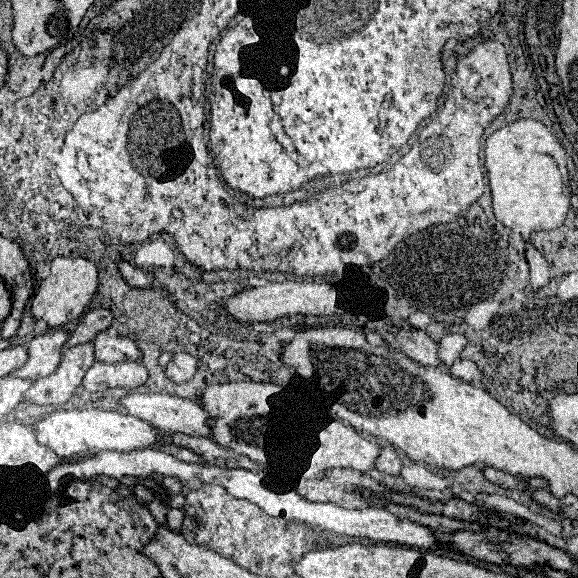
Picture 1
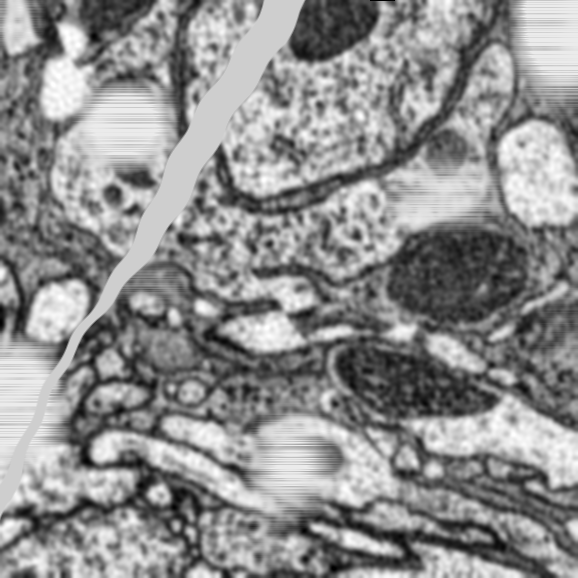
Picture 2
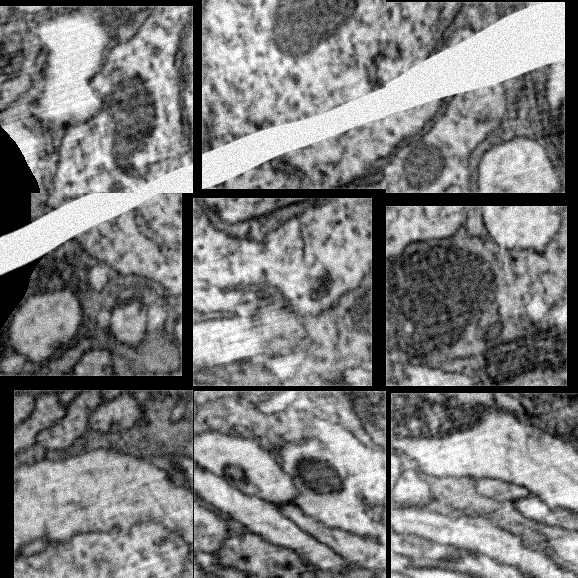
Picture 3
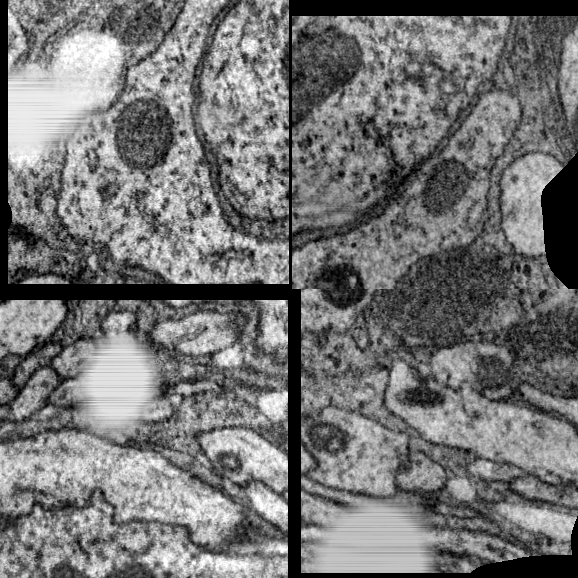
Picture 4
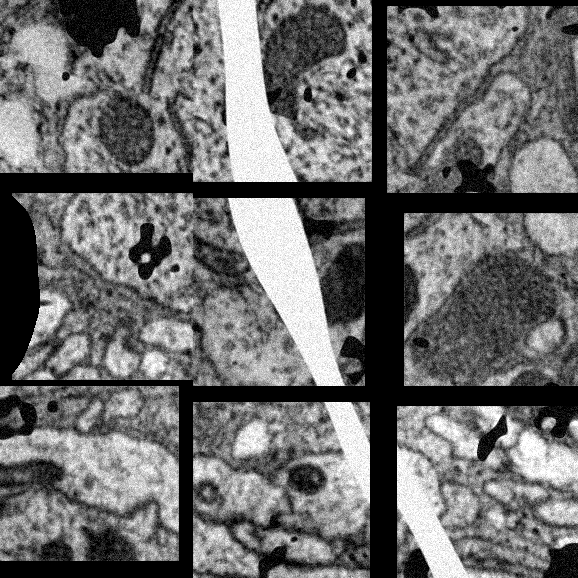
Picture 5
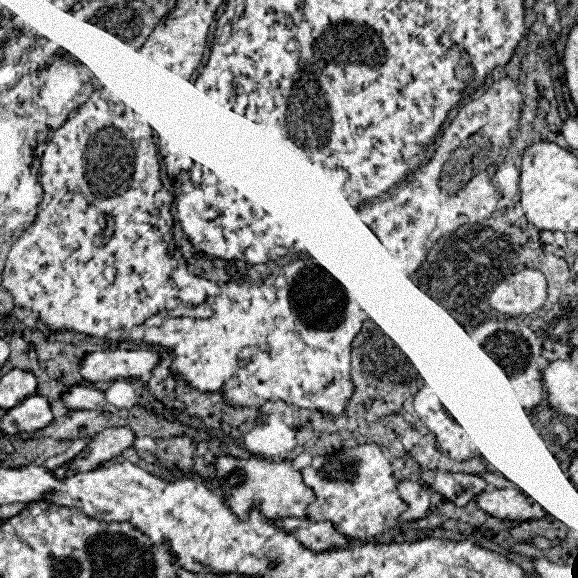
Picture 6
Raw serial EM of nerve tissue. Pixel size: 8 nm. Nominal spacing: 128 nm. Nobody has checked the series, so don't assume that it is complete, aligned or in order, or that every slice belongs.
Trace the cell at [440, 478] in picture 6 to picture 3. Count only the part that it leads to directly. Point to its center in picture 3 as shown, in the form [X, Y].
[497, 490]

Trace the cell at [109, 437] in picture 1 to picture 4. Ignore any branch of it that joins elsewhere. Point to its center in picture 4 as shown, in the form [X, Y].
[315, 510]

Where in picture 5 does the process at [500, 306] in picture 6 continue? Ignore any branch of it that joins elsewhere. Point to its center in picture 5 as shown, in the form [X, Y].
[547, 338]

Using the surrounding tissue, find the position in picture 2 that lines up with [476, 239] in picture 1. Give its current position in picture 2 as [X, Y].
[489, 234]

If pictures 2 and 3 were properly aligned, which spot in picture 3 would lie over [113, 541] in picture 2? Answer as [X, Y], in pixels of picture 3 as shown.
[126, 556]

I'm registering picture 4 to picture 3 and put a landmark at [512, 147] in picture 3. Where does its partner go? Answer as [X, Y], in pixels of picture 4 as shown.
[528, 156]

